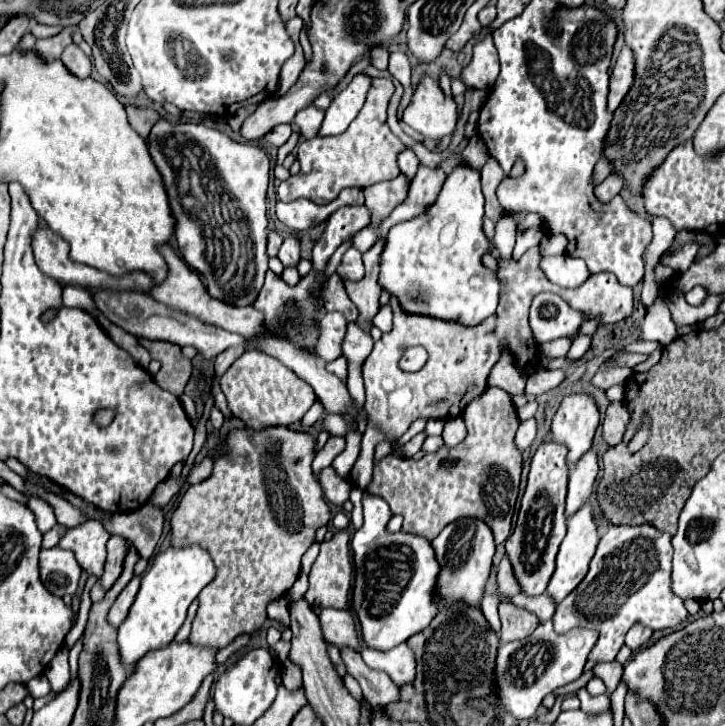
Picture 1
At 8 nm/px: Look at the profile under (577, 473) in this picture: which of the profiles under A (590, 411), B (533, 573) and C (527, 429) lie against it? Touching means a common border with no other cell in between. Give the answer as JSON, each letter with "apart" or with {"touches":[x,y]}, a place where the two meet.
{"A":{"touches":[580,457]},"B":{"touches":[566,493]},"C":"apart"}

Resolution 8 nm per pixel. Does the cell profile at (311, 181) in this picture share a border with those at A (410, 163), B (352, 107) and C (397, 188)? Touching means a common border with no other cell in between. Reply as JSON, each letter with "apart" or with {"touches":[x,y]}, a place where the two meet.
{"A":{"touches":[397,161]},"B":{"touches":[354,117]},"C":{"touches":[382,180]}}

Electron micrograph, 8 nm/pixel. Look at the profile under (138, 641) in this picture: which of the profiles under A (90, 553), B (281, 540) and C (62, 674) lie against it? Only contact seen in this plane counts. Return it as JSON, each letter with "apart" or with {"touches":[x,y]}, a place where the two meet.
{"A":"apart","B":{"touches":[209,555]},"C":"apart"}

